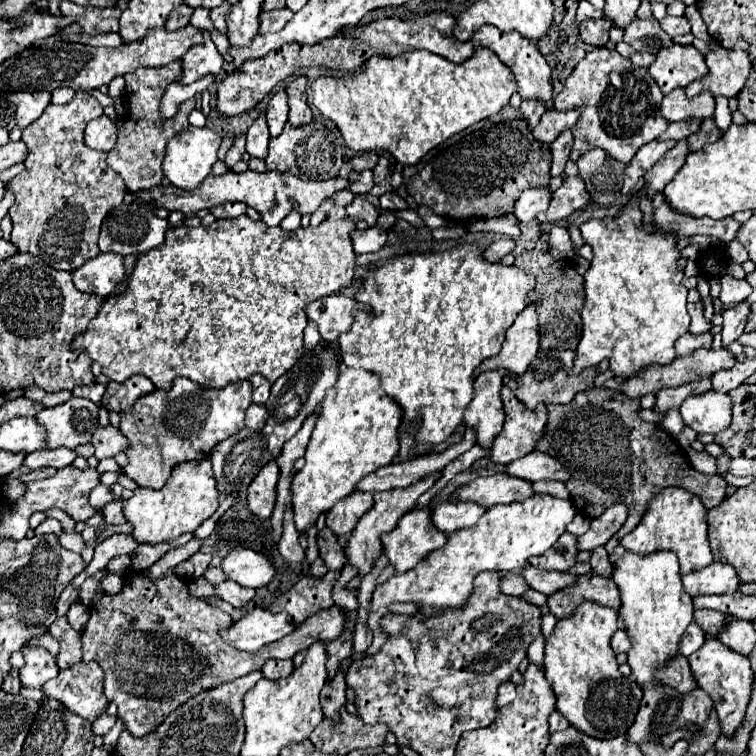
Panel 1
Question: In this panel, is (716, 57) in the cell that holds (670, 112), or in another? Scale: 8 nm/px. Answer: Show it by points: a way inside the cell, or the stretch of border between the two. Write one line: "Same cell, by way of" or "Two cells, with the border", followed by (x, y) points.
Two cells, with the border (685, 88), (685, 92), (688, 97), (695, 97), (700, 93), (709, 92), (715, 98)

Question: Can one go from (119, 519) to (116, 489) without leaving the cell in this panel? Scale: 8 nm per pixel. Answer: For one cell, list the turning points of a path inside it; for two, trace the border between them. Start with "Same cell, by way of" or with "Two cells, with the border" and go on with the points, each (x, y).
Two cells, with the border (101, 510), (104, 508), (104, 505), (106, 505), (106, 503), (109, 503), (110, 501), (121, 500)

